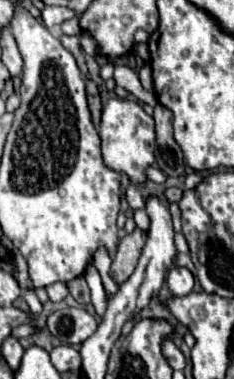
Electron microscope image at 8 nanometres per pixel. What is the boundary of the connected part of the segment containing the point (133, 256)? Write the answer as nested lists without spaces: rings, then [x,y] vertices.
[[[135,228],[131,234],[125,234],[119,240],[117,254],[111,264],[111,272],[113,272],[115,282],[125,282],[133,274],[137,260],[141,256],[141,250],[145,246],[145,240],[147,240],[147,234],[139,228]]]

